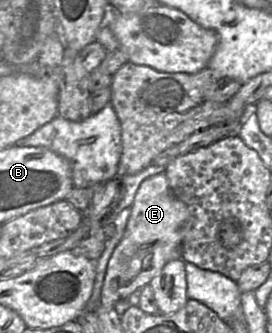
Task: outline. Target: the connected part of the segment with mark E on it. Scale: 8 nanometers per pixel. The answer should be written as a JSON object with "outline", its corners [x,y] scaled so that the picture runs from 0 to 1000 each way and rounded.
{"outline":[[[607,517],[529,541],[482,616],[452,712],[397,781],[364,919],[419,925],[438,901],[548,856],[621,784],[665,778],[669,715],[695,655],[688,616],[629,583]]]}

